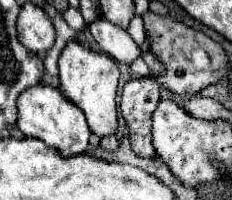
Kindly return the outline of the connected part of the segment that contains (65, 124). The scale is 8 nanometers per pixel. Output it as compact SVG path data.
M39 83L27 91L23 91L17 99L17 127L25 137L41 139L45 145L61 151L63 155L79 155L89 145L89 125L85 121L83 111L71 103L59 89Z

